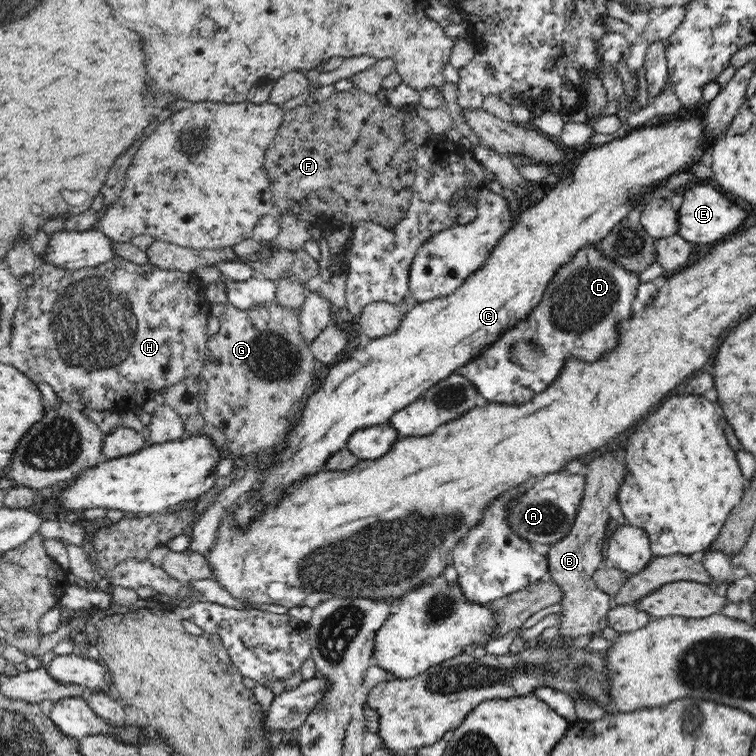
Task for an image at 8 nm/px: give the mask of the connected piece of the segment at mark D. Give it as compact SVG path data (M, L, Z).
M596 247L578 250L574 260L554 274L540 304L494 344L456 374L469 380L487 401L520 404L553 383L565 358L594 360L614 346L614 324L630 316L630 303L640 284L638 273L614 266Z

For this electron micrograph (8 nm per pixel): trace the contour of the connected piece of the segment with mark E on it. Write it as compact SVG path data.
M699 183L692 190L682 194L682 206L677 211L677 234L686 243L692 242L692 245L708 244L730 234L730 228L736 228L742 222L742 218L744 218L744 212L736 208L729 196L718 192L712 186Z

